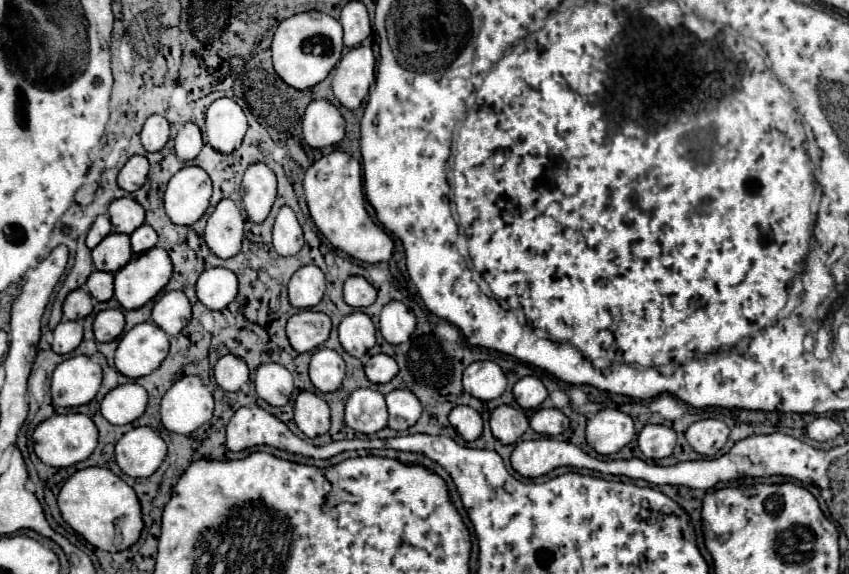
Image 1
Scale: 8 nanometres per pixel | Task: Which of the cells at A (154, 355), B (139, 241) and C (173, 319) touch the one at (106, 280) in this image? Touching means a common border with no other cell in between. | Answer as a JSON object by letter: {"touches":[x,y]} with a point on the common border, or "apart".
{"A":"apart","B":"apart","C":"apart"}

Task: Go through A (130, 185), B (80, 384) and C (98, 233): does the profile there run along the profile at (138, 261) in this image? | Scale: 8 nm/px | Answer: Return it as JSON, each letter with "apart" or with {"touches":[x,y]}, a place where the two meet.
{"A":"apart","B":"apart","C":"apart"}

